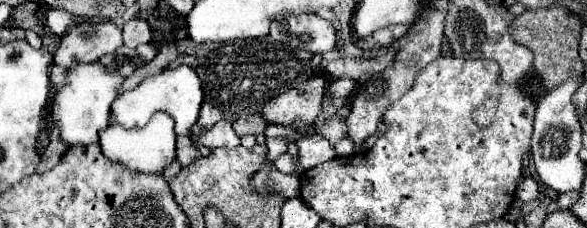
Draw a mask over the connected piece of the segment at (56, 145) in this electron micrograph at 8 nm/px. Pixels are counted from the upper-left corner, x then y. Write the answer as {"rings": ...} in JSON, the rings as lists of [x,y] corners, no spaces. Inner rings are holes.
{"rings":[[[53,129],[53,133],[51,133],[51,143],[49,143],[49,147],[45,149],[45,153],[41,155],[41,161],[39,161],[39,165],[37,165],[35,171],[37,171],[37,173],[49,171],[49,169],[65,155],[65,151],[67,151],[67,145],[61,143],[57,129]]]}

